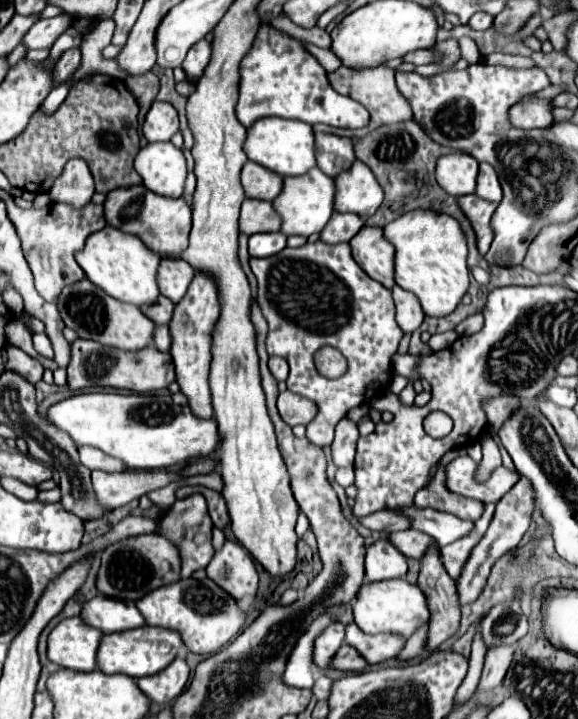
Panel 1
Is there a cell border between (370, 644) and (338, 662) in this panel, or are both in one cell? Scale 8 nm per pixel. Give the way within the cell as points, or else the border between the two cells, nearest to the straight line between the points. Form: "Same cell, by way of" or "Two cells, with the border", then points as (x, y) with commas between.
Two cells, with the border (343, 643), (347, 643), (351, 648), (357, 649), (358, 653), (369, 663), (370, 668)

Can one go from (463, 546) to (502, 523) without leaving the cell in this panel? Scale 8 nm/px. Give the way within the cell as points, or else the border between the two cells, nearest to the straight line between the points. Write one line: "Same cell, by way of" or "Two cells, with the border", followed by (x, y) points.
Two cells, with the border (455, 580), (462, 572), (462, 567), (466, 564), (472, 549), (486, 534), (494, 518), (497, 503)

